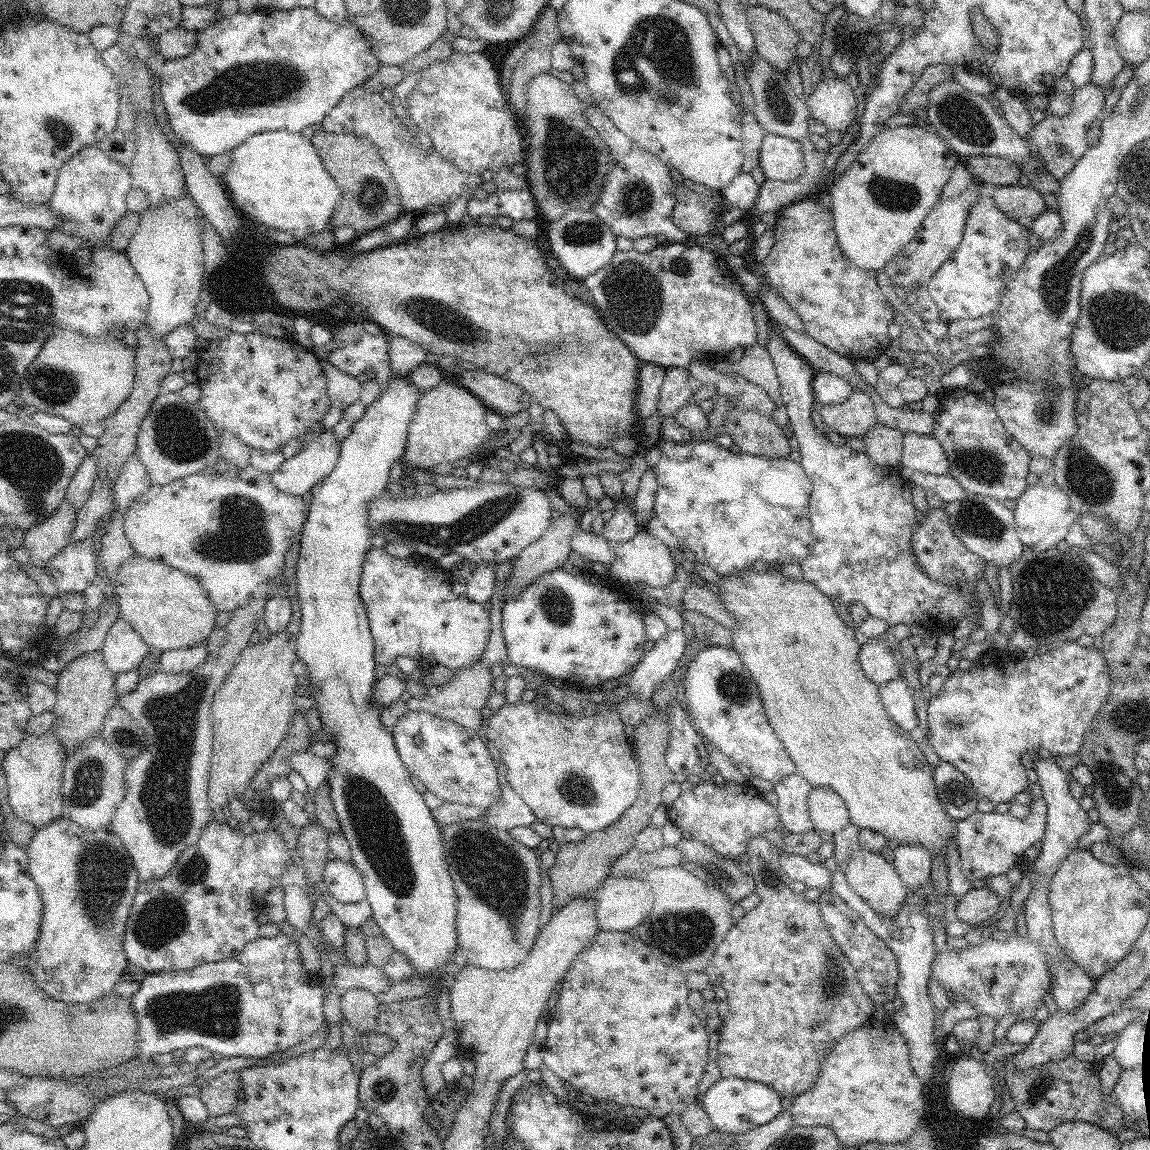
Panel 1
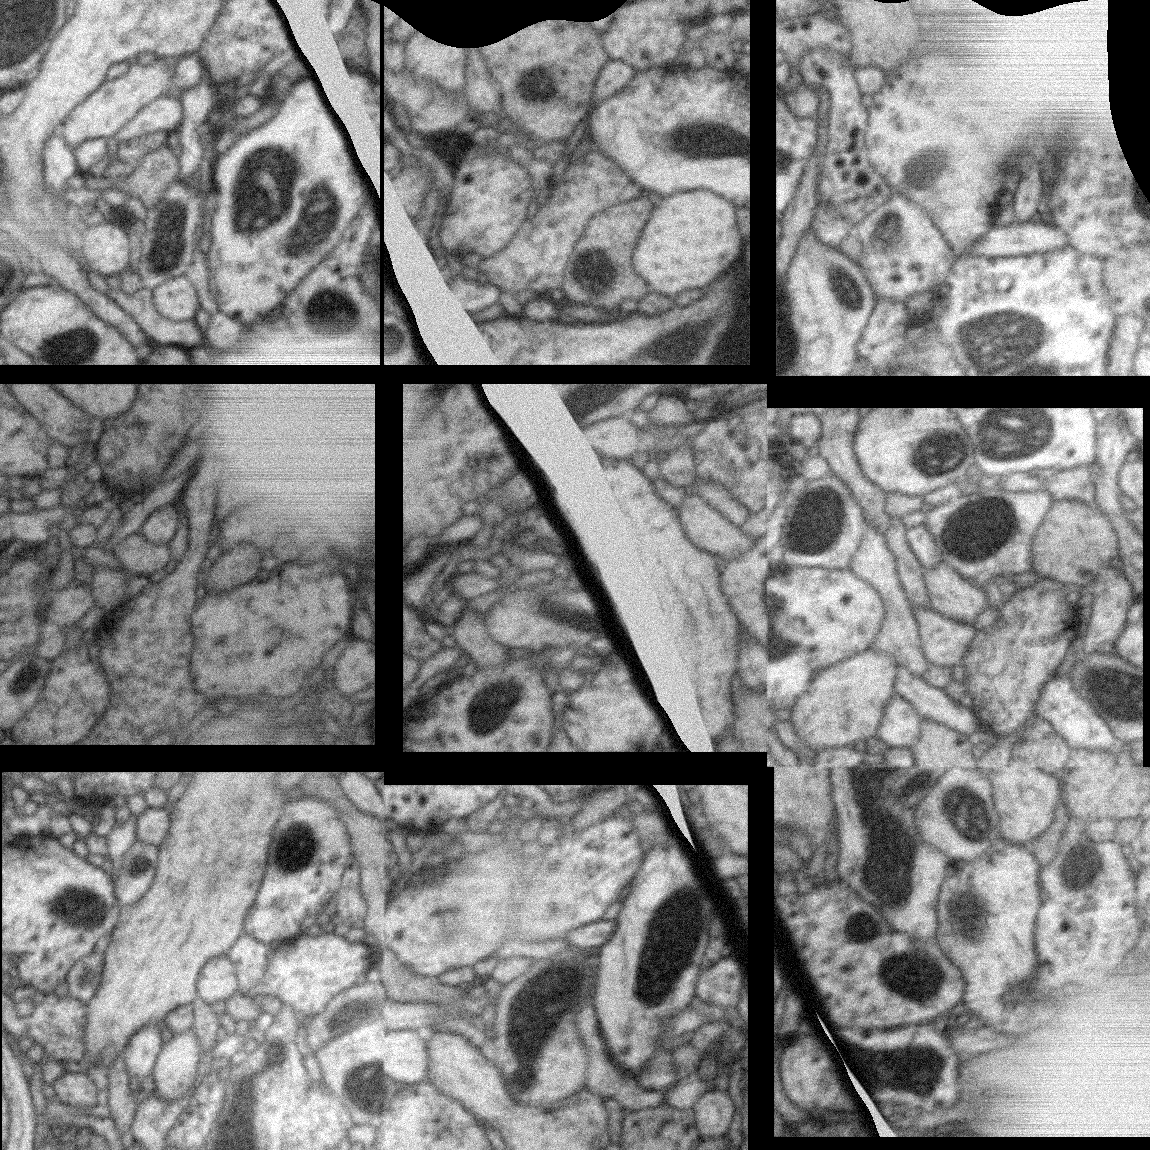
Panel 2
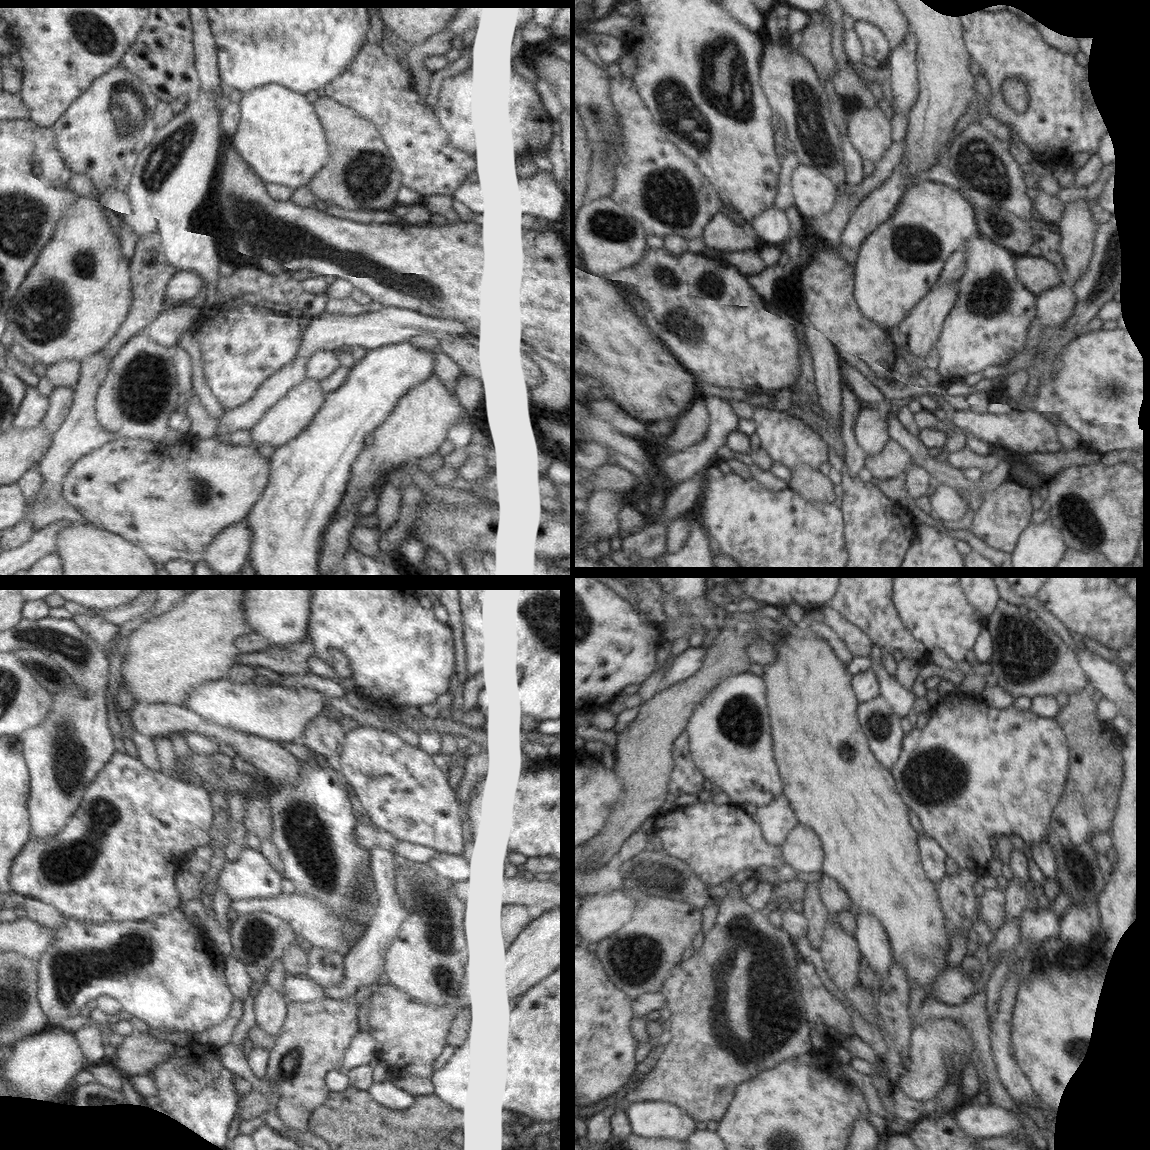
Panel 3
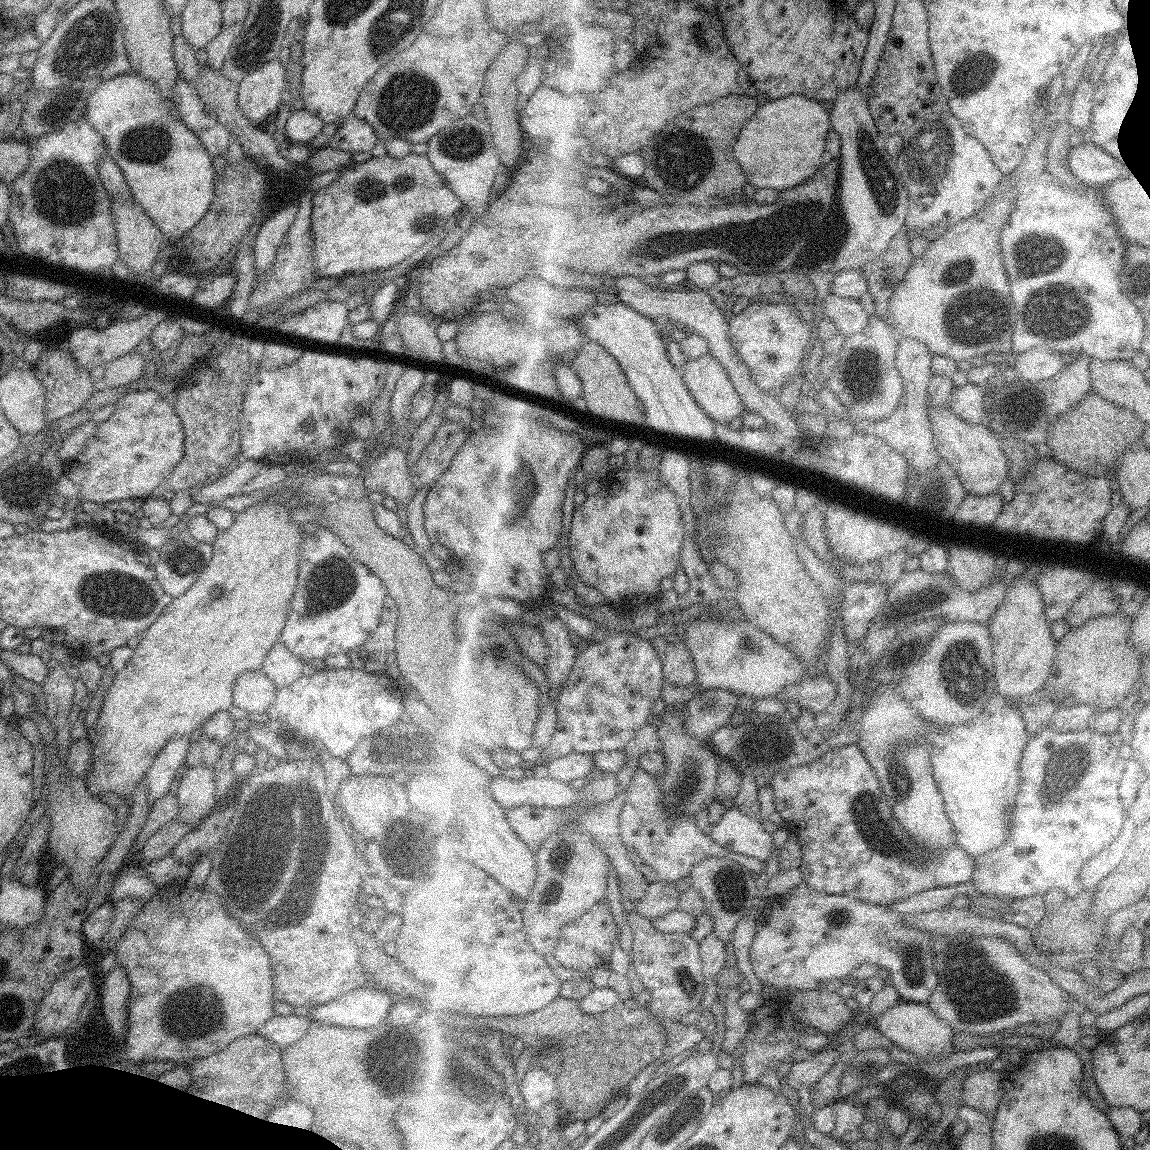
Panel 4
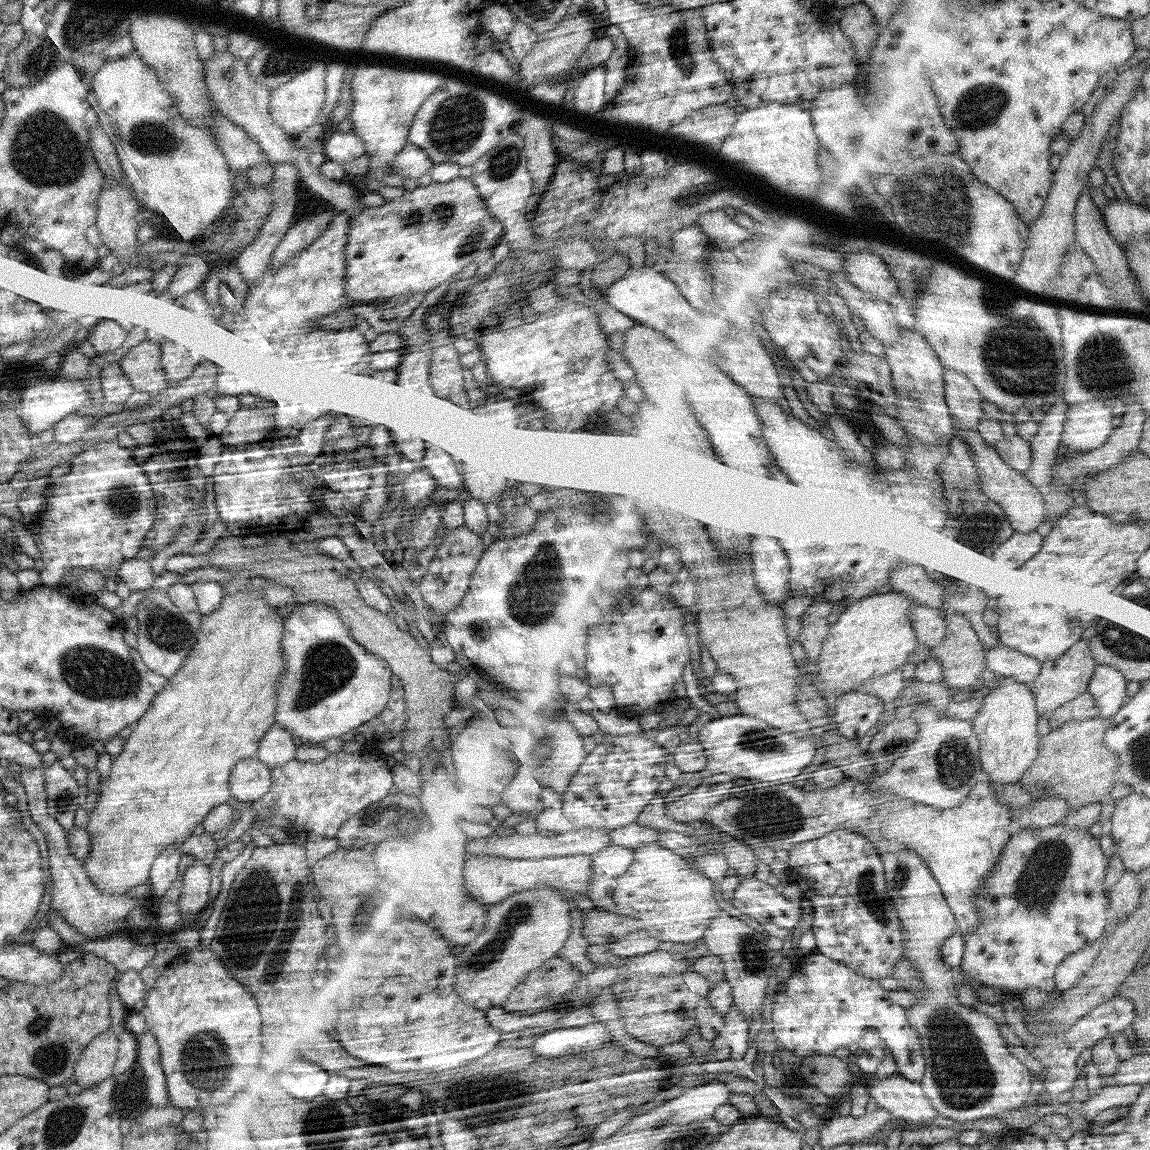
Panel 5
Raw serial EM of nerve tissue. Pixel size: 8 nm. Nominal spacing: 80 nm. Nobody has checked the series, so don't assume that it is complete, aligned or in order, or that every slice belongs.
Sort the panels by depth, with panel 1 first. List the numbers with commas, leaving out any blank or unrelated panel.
1, 2, 3, 4, 5

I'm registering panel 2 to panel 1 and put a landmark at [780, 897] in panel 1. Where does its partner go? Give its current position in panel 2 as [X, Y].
[273, 1058]

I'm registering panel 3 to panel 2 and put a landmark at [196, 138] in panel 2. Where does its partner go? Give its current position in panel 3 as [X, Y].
[780, 19]

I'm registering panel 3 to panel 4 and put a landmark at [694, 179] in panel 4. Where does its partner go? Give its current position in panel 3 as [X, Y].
[351, 193]

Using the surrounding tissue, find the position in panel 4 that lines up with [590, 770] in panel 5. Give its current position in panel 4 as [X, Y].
[582, 678]

